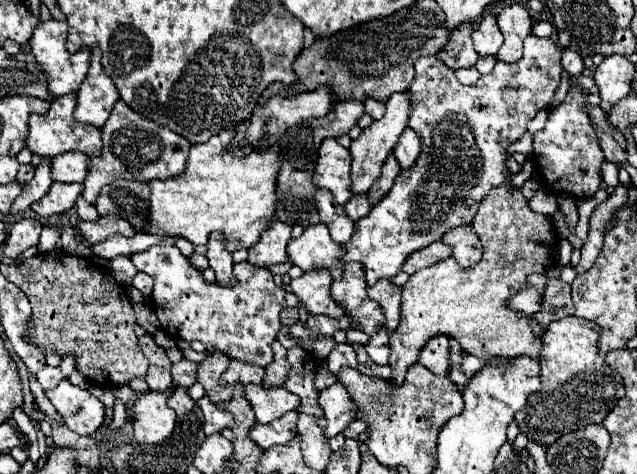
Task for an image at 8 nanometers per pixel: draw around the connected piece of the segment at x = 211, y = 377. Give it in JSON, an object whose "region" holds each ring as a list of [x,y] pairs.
{"region":[[[213,351],[209,355],[209,359],[199,363],[199,367],[197,367],[197,381],[205,387],[205,393],[213,403],[231,399],[233,389],[219,385],[219,377],[227,365],[229,365],[229,357],[223,355],[221,351]]]}

